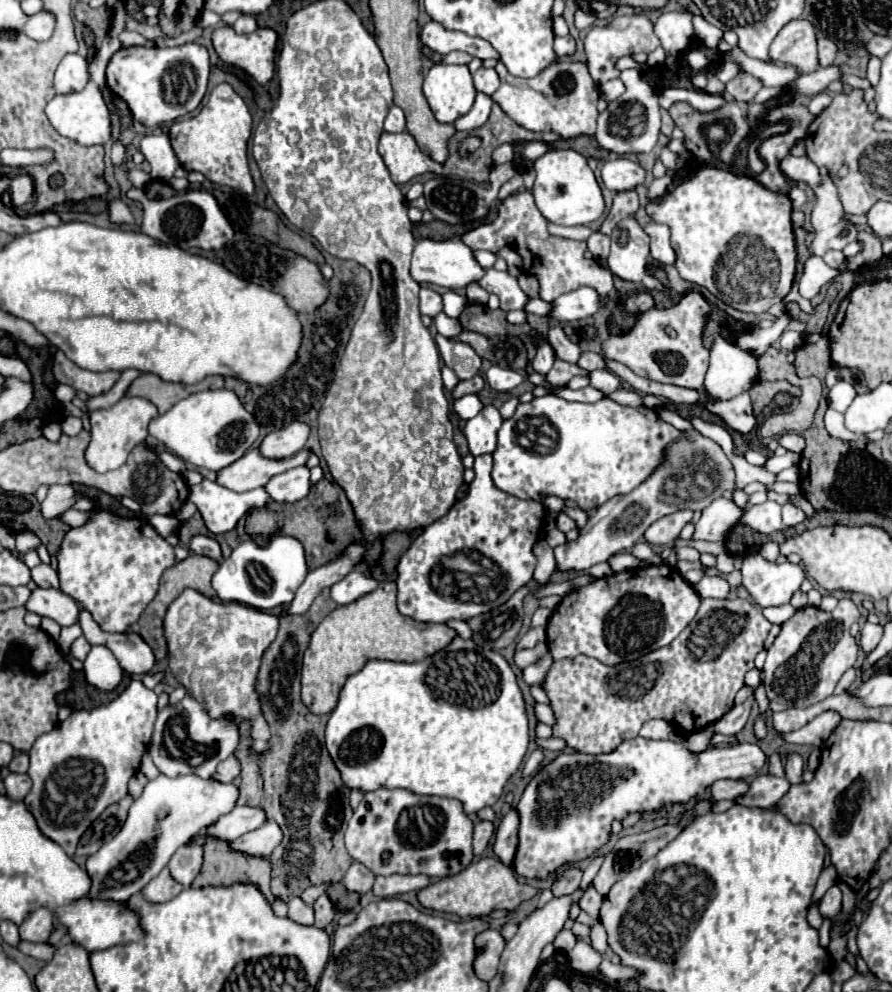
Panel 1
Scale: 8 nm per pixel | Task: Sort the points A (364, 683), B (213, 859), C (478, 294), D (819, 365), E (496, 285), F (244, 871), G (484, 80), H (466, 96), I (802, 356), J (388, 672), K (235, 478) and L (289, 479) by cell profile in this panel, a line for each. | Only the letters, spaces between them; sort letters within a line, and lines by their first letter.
A J
B F
C
D I
E
G
H
K
L

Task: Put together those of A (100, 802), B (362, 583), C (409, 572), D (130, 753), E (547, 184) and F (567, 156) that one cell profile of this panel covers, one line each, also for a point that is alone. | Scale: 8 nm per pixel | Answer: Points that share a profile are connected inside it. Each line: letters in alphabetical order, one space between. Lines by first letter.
A D
B
C
E F

